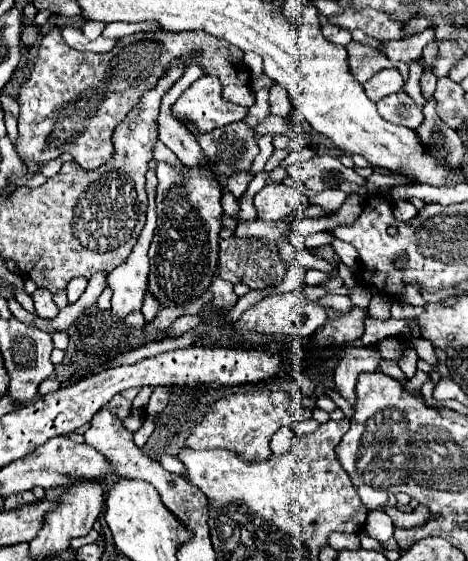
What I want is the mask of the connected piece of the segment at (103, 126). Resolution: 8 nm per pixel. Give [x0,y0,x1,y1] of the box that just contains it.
[17,27,255,173]

